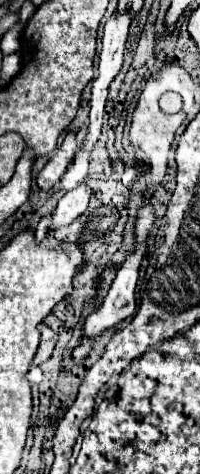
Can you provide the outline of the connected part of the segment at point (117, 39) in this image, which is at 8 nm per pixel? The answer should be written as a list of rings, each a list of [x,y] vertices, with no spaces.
[[[112,17],[104,25],[98,77],[92,81],[90,125],[88,125],[88,135],[86,135],[86,141],[84,141],[84,149],[86,151],[92,151],[92,147],[96,145],[96,141],[100,137],[108,85],[112,83],[112,79],[122,69],[122,57],[124,57],[124,45],[126,45],[126,37],[128,37],[128,27],[130,27],[130,19],[128,17]]]

